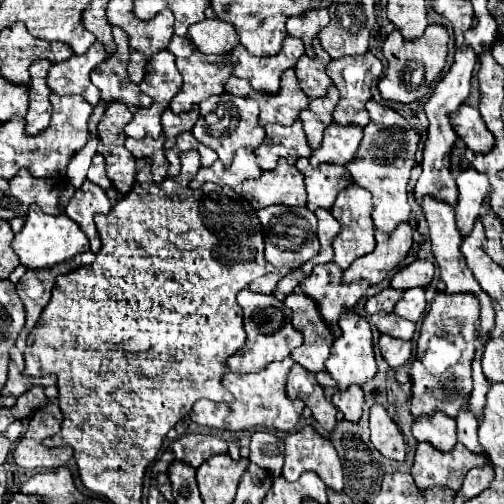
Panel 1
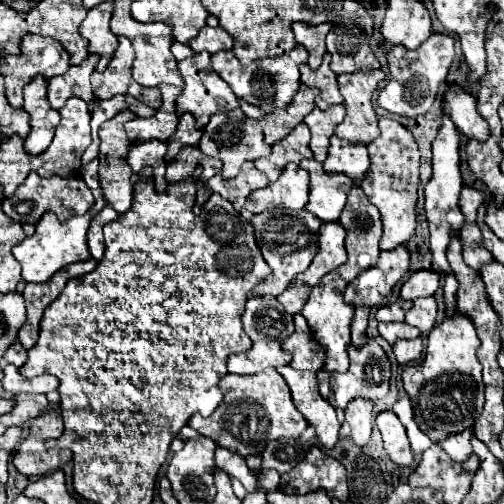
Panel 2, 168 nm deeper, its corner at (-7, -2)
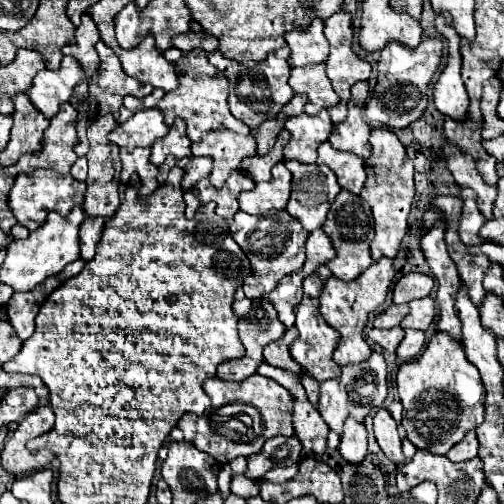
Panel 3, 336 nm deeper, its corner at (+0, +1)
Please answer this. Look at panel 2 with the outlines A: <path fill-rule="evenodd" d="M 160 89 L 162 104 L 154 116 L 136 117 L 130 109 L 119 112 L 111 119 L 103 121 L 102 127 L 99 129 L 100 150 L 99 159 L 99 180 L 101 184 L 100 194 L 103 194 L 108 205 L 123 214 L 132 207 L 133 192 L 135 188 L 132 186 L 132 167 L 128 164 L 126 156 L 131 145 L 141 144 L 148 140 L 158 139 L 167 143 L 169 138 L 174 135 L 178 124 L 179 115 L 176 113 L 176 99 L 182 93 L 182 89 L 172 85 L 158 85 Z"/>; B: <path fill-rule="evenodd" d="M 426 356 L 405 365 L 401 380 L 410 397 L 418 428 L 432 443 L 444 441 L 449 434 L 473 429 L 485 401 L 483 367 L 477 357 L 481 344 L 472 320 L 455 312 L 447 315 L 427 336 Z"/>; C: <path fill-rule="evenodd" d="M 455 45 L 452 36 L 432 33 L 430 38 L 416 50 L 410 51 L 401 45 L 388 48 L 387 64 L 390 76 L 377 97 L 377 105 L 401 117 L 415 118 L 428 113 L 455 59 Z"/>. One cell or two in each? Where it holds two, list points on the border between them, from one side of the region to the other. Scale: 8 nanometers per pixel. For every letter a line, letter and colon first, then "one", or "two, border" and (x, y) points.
A: two, border (135, 117), (124, 126), (125, 134), (131, 144)
B: one
C: one

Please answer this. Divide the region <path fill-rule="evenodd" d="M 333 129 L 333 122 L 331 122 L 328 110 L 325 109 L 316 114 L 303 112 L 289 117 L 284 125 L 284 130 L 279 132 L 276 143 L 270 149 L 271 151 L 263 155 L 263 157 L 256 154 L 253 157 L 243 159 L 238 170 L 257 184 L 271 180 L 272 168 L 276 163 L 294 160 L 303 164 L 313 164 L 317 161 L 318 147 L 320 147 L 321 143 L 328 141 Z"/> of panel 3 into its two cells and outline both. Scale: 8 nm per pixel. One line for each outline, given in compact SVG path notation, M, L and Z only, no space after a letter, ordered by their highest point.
M328 110L319 113L299 113L287 118L284 130L291 134L283 149L282 162L294 160L303 164L313 164L317 161L318 147L328 141L334 126Z
M282 130L277 136L277 141L270 149L269 153L260 157L258 154L241 161L238 170L241 174L247 175L255 184L270 181L272 178L272 168L276 163L283 160L283 149L288 143L291 134L287 130Z

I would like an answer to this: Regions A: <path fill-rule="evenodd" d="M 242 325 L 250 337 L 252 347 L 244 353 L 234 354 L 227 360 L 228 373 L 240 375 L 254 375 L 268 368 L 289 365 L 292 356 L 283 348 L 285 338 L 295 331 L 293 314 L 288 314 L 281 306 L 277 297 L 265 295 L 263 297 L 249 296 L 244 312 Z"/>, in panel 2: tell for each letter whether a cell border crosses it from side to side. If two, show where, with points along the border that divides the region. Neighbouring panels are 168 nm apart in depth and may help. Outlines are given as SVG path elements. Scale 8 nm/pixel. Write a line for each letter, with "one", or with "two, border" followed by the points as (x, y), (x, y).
A: one

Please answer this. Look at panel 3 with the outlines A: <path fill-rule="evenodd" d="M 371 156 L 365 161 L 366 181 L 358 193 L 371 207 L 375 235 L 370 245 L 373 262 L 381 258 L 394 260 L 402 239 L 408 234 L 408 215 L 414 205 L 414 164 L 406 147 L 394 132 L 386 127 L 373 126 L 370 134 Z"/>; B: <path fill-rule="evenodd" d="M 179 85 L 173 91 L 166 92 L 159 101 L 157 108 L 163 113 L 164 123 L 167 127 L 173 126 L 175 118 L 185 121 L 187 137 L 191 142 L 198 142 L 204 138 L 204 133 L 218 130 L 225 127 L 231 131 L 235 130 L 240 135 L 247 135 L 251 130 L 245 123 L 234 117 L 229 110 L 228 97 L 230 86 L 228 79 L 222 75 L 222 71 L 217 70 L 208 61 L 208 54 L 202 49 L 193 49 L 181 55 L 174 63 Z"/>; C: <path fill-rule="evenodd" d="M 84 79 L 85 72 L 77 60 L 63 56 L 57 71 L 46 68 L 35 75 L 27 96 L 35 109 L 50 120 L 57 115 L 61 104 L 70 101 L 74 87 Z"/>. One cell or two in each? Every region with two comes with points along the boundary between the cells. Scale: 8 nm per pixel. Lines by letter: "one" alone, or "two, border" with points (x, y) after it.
A: one
B: one
C: one

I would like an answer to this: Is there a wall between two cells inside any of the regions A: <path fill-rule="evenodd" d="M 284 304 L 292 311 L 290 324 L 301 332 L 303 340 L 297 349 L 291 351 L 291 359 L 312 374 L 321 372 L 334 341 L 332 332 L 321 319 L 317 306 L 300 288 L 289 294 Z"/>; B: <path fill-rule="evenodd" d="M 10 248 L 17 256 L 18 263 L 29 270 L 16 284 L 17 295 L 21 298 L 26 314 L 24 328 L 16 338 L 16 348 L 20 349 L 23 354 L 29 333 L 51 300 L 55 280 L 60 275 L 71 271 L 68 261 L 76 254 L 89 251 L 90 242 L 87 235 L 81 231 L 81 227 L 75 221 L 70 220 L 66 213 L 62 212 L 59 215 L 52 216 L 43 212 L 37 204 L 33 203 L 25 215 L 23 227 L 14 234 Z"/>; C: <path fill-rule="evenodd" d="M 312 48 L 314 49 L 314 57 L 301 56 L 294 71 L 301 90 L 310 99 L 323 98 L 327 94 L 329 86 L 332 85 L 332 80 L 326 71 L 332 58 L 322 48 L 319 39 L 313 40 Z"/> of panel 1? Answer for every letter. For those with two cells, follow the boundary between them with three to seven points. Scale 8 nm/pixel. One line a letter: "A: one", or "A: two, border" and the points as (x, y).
A: one
B: two, border (67, 263), (62, 262), (47, 269), (29, 270)
C: one

